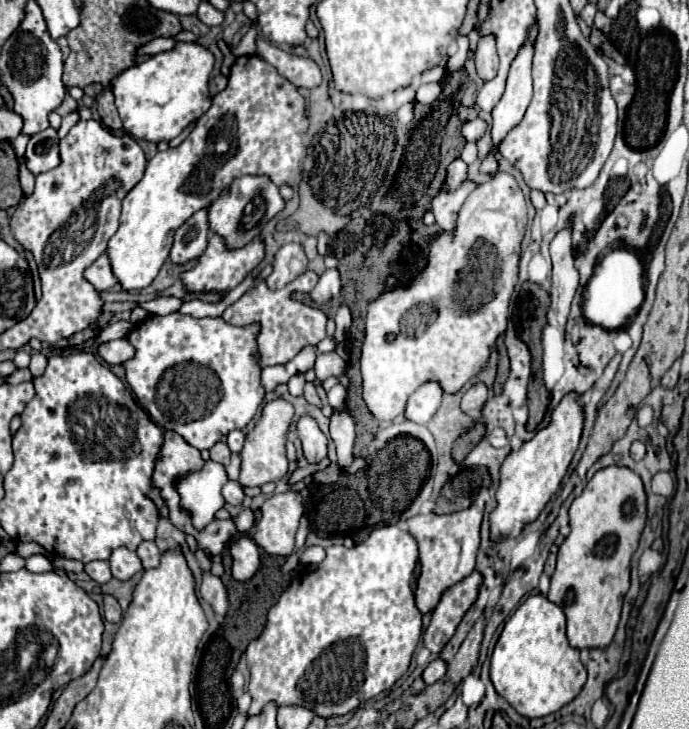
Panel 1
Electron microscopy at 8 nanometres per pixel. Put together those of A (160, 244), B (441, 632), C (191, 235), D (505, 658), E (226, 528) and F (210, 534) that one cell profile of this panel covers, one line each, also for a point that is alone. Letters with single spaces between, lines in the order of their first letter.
A
B
C
D
E F

